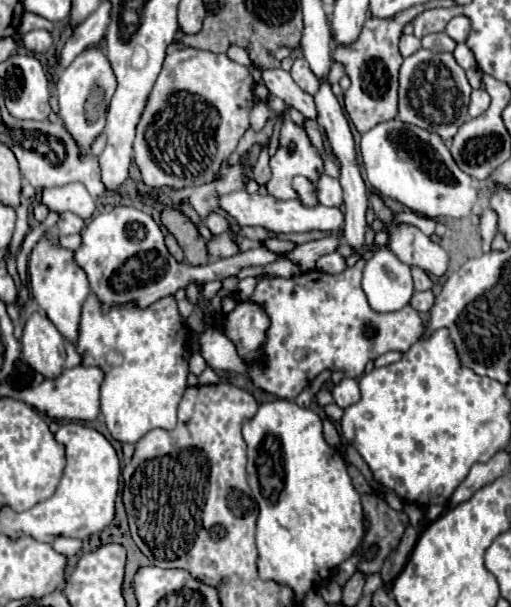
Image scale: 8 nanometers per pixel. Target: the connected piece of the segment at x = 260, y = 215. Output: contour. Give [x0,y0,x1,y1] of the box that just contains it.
[218,189,344,235]

